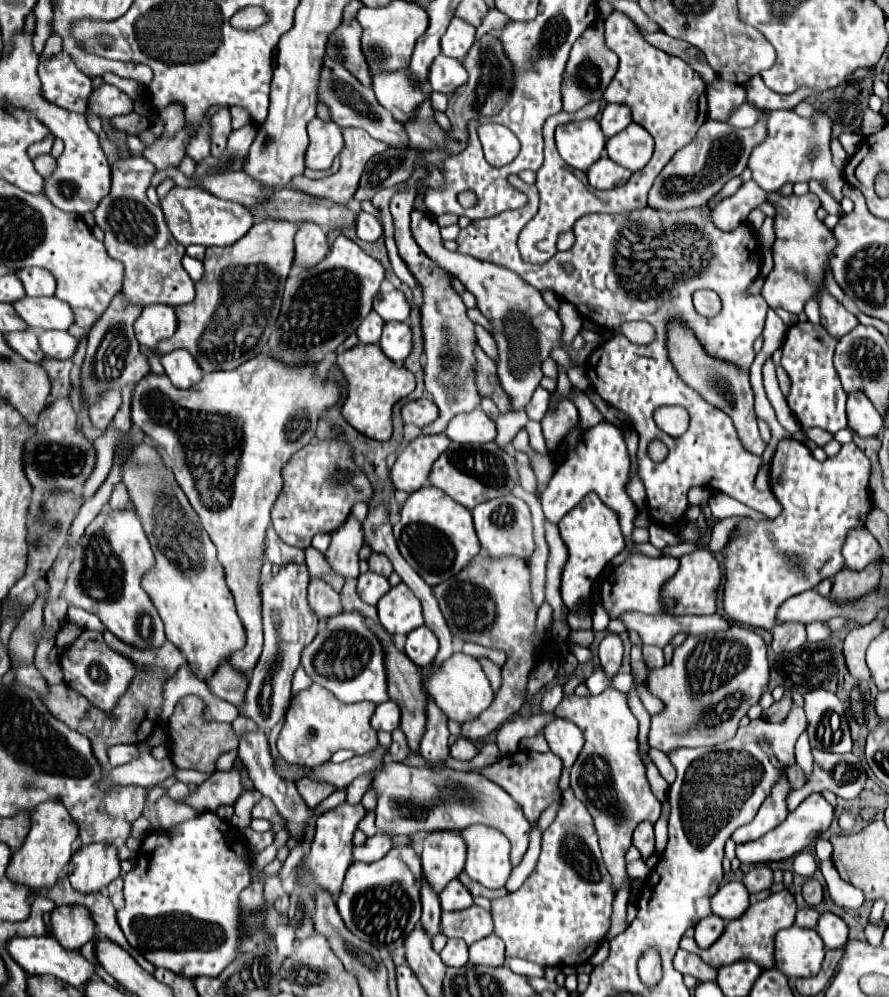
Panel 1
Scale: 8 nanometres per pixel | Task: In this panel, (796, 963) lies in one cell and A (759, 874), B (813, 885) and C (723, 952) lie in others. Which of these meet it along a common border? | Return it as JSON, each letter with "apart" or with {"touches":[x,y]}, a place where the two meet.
{"A":"apart","B":"apart","C":{"touches":[774,942]}}

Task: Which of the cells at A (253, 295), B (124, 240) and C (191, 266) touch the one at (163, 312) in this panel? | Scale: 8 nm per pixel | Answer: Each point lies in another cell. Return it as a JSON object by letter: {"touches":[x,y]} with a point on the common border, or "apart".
{"A":{"touches":[175,330]},"B":{"touches":[159,303]},"C":"apart"}

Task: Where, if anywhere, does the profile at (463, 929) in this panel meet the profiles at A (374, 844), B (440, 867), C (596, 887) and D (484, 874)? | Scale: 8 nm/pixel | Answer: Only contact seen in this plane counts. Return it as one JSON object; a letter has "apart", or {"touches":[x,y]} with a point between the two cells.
{"A":"apart","B":"apart","C":{"touches":[492,921]},"D":"apart"}

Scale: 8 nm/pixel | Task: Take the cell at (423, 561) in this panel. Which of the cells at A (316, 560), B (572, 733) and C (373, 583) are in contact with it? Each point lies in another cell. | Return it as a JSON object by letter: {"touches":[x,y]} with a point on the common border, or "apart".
{"A":"apart","B":"apart","C":"apart"}

